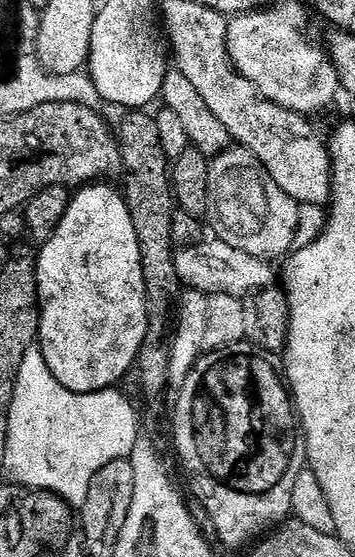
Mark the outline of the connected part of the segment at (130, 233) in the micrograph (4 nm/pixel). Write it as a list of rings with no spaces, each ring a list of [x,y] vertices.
[[[106,182],[79,187],[71,195],[60,226],[36,256],[42,310],[37,343],[48,350],[48,359],[59,377],[88,393],[115,387],[118,376],[135,367],[146,333],[146,287],[136,226],[132,226],[125,195],[102,183]]]

